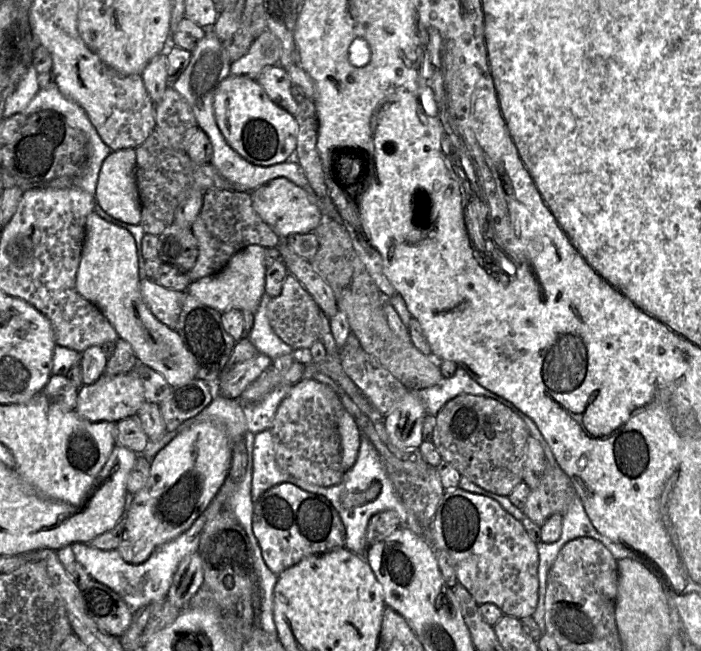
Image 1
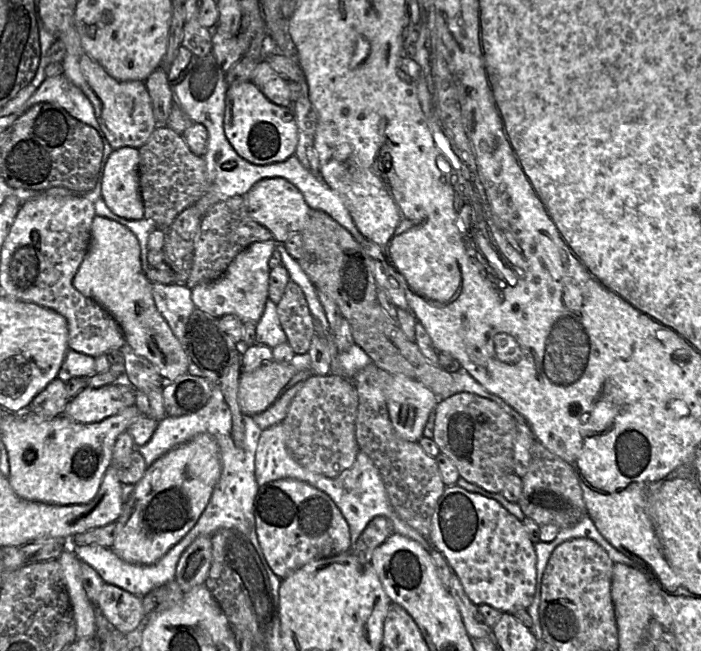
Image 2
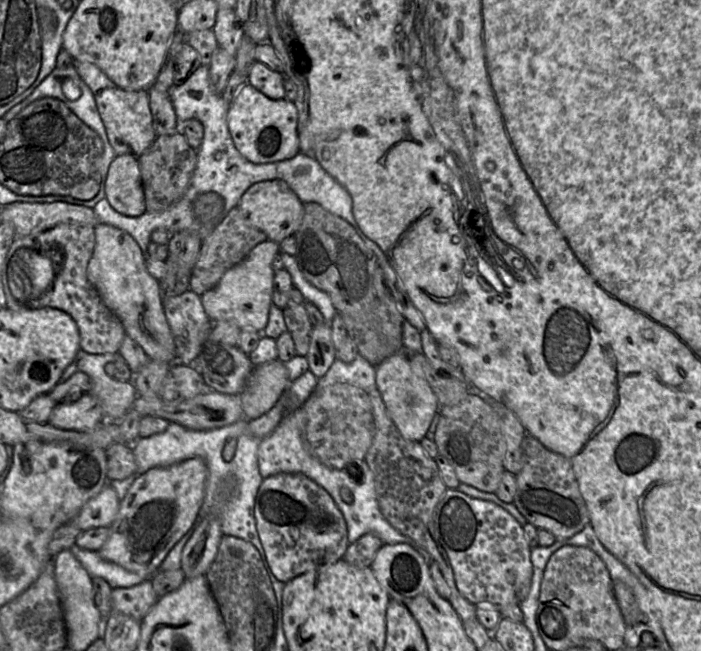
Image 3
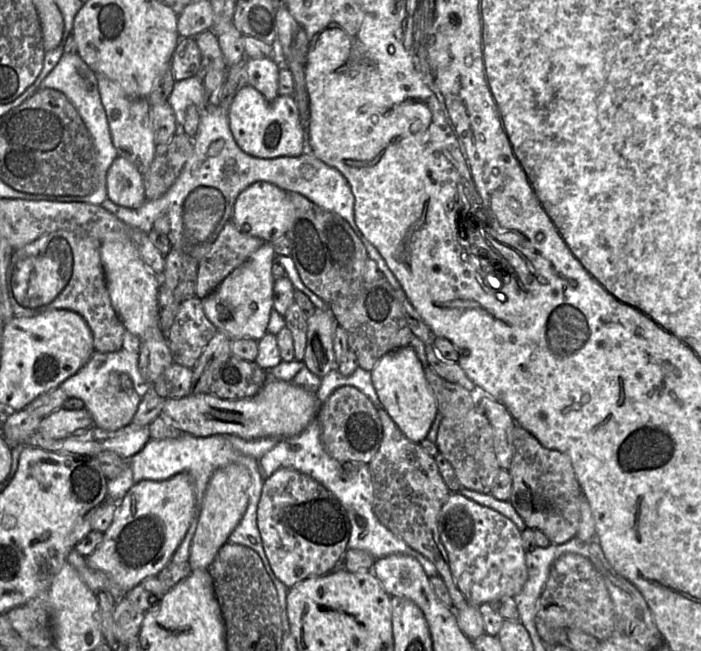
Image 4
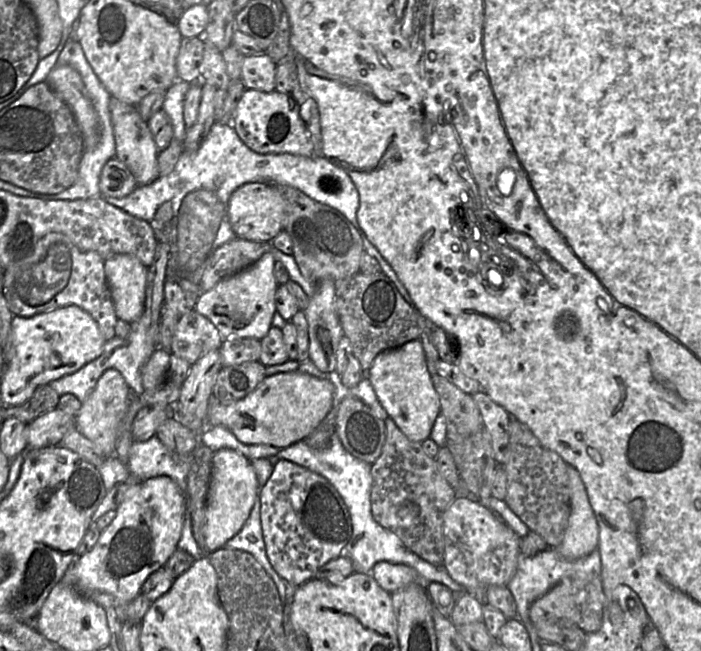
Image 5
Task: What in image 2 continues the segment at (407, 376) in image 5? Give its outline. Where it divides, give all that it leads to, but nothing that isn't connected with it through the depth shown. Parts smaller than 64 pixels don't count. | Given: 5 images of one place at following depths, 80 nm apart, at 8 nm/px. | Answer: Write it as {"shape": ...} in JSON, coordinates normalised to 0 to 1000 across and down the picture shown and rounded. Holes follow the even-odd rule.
{"shape":[[[561,576],[551,602],[558,651],[573,674],[596,679],[625,610],[601,587],[576,576]]]}

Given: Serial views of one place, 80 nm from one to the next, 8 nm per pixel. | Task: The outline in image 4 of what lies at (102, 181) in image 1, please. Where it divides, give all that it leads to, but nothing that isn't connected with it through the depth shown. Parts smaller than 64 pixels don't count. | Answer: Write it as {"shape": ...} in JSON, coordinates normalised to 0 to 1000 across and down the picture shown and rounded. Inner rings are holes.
{"shape":[[[168,240],[151,273],[153,303],[165,315],[194,321],[208,307],[204,269],[181,244]]]}

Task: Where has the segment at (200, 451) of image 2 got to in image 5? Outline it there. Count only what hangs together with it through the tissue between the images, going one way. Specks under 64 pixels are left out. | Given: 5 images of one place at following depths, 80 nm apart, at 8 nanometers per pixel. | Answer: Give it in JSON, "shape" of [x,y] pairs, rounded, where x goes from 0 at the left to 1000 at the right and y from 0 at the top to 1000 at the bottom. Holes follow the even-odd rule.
{"shape":[[[224,731],[195,743],[165,783],[165,794],[143,820],[134,840],[106,862],[108,902],[121,914],[144,909],[160,916],[164,932],[175,931],[200,912],[201,902],[214,882],[233,871],[254,840],[262,790],[265,760],[240,731]]]}

